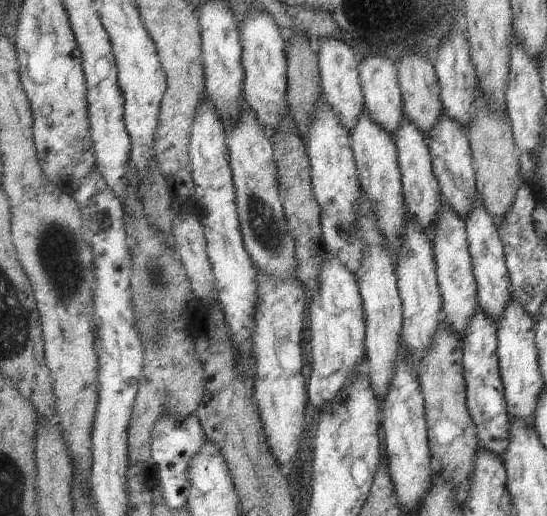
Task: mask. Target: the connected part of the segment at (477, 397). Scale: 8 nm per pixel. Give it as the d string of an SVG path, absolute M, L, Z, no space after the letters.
M478 309L470 329L464 337L464 369L467 384L467 403L473 418L481 445L498 455L503 461L512 436L512 416L506 400L506 386L502 380L498 356L498 323L481 315Z

